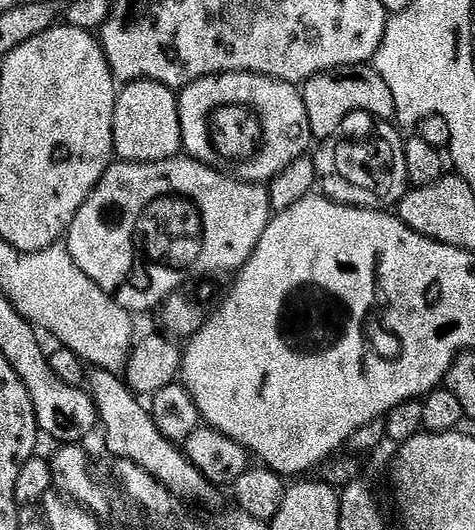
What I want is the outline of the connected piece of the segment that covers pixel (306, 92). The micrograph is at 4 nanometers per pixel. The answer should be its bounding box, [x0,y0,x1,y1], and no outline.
[301,66,394,141]

